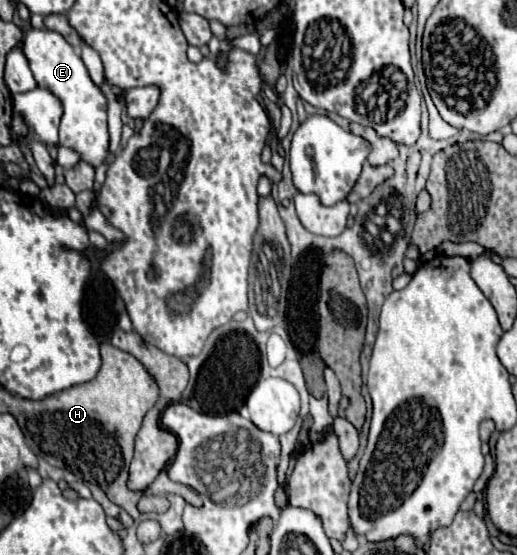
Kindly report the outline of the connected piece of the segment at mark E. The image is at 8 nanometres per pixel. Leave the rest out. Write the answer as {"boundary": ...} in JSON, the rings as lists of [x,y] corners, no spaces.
{"boundary":[[[29,29],[25,33],[23,45],[37,85],[49,89],[63,105],[63,117],[59,125],[59,145],[75,149],[81,155],[81,161],[99,167],[109,155],[107,101],[103,91],[93,83],[81,57],[59,33],[49,29]]]}

